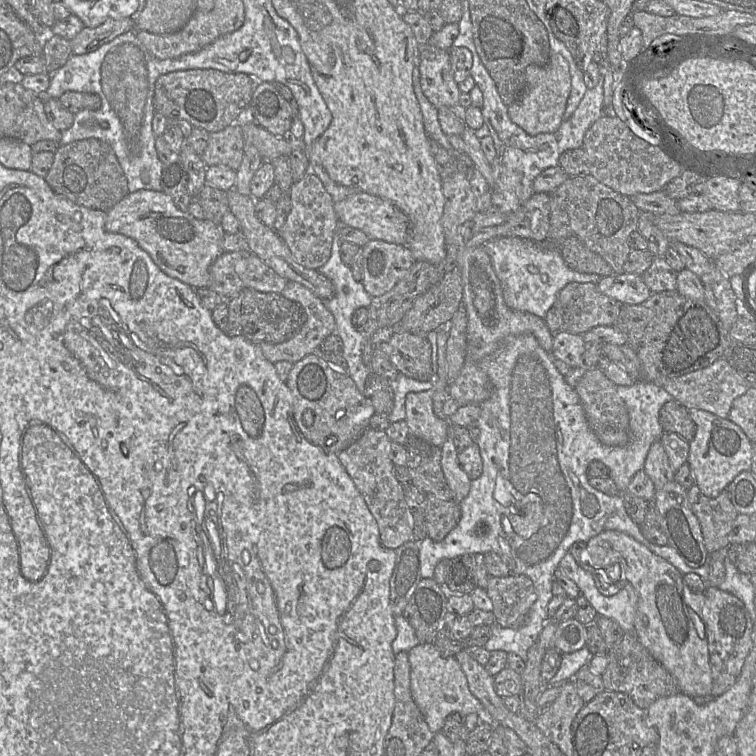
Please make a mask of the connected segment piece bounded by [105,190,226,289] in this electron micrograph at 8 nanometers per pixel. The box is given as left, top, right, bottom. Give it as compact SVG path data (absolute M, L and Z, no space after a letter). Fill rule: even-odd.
M161 191L129 193L106 212L105 229L134 241L161 271L194 289L208 288L210 267L224 253L222 242L226 233L221 224L197 219L178 209L172 198Z

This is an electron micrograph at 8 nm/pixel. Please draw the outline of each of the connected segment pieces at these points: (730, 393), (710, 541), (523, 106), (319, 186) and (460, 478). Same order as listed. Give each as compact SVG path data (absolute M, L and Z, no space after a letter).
M722 358L707 368L664 381L662 387L689 410L705 410L720 418L728 418L733 401L743 395L750 384Z
M695 484L688 489L690 507L697 517L704 544L709 553L727 549L728 536L738 516L729 492L724 489L716 498L708 498Z
M551 54L546 65L529 65L525 69L525 78L526 87L522 96L508 106L511 121L531 136L557 131L563 122L563 115L571 92L568 62L560 54Z
M315 173L307 174L290 190L291 211L279 231L294 260L307 269L319 269L331 256L332 242L340 223L334 211L334 201Z
M447 437L441 449L442 471L451 491L453 492L454 500L460 503L468 495L472 480L463 470L458 461L459 452L451 437Z

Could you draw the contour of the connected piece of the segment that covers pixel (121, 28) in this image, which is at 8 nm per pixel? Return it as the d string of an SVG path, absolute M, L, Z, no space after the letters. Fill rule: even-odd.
M133 17L108 20L94 28L84 27L70 40L72 54L82 55L95 51L102 45L115 39L117 36L130 31L135 31Z

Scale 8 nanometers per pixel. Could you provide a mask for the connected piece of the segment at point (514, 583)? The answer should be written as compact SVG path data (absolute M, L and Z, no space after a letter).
M490 576L485 590L493 604L496 624L517 629L527 623L530 608L537 599L534 584L529 577Z

